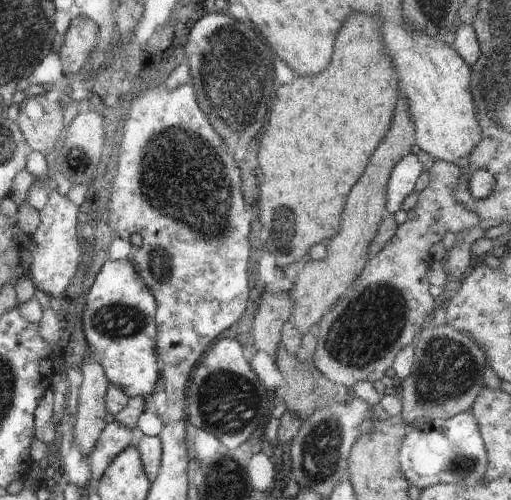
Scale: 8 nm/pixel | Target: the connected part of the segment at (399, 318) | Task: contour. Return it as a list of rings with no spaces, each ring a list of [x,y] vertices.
[[[435,159],[428,173],[429,184],[419,192],[410,218],[398,225],[389,242],[373,258],[368,259],[361,274],[347,287],[346,292],[334,302],[334,305],[325,311],[323,318],[317,323],[320,329],[317,346],[311,358],[315,369],[333,382],[345,385],[349,390],[361,380],[373,382],[381,379],[385,371],[393,366],[395,355],[399,350],[407,345],[413,345],[416,341],[415,335],[431,319],[435,300],[429,293],[427,272],[435,260],[429,254],[429,248],[435,242],[441,242],[448,231],[453,230],[462,235],[480,223],[478,214],[473,214],[456,199],[456,188],[462,169],[454,163]]]

